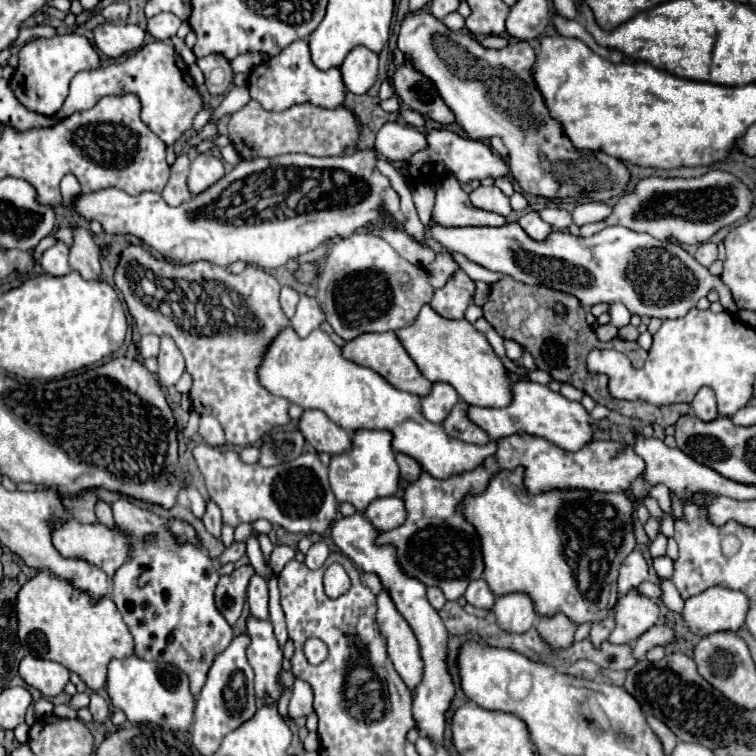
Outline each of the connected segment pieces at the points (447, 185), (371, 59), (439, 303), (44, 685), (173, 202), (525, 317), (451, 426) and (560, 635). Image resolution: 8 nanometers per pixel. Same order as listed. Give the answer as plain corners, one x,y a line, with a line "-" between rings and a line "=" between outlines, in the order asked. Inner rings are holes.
454,176
443,177
436,185
432,218
442,226
502,226
506,218
496,212
474,208
=
364,46
354,48
340,66
344,86
352,94
366,94
378,76
378,56
=
458,270
446,282
444,288
434,292
430,306
442,318
456,320
464,318
464,310
472,302
472,296
474,296
474,282
464,274
464,270
=
24,656
20,660
18,674
26,682
26,686
40,690
42,696
60,694
70,680
70,672
62,664
34,656
=
178,156
174,166
172,166
172,174
170,174
170,180
168,184
164,186
162,190
162,198
166,200
166,204
170,206
178,206
178,204
184,204
186,200
192,198
192,194
188,192
188,186
186,186
186,178
188,178
188,170
190,170
190,160
188,156
=
504,276
500,282
490,286
490,296
488,302
482,306
484,310
484,318
492,324
492,328
506,340
514,340
518,342
524,350
528,350
538,368
546,370
554,380
558,382
566,382
576,386
578,390
582,390
584,394
588,394
594,402
620,412
622,416
628,418
638,418
642,422
650,422
650,424
658,424
662,428
676,424
676,420
684,414
688,414
688,404
670,404
670,406
654,406
642,400
634,400
634,402
624,402
624,400
616,400
608,394
608,378
606,376
598,376
598,374
590,374
586,370
586,356
590,350
594,348
614,348
618,352
624,352
634,368
642,368
646,362
648,352
642,350
636,342
626,342
620,338
614,338
610,342
600,342
594,334
594,330
586,324
584,318
584,308
580,306
576,296
546,288
546,286
528,286
522,282
512,280
510,276
-
560,302
564,304
564,316
558,316
554,310
554,304
=
459,401
443,423
446,434
452,436
452,438
470,442
470,444
478,444
478,446
488,444
488,442
490,442
490,436
488,436
480,426
476,426
476,424
468,418
466,412
468,412
468,404
=
556,612
554,616
542,616
536,624
536,630
552,648
566,648
574,640
576,626
568,616

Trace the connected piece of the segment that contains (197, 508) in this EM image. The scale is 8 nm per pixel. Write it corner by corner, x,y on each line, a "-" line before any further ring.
188,484
186,492
188,492
188,500
190,500
190,508
192,508
194,516
202,520
202,516
204,516
204,512
206,512
206,502
204,502
204,498
198,494
198,490
196,490
192,484

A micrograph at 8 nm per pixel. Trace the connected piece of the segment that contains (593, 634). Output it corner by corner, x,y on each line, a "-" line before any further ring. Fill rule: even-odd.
608,616
606,620
596,622
596,624
592,626
592,630
590,630
590,640
592,640
594,644
600,644
600,642
604,642
604,640
610,636
612,630
614,630
614,618

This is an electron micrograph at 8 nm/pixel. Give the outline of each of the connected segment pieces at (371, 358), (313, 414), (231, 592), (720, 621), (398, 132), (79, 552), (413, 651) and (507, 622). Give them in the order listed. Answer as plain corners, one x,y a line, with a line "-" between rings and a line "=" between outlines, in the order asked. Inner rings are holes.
384,332
384,334
362,334
354,340
350,340
344,348
342,348
342,356
360,364
360,366
366,366
366,368
372,368
374,372
378,372
382,378
386,378
392,386
396,386
398,390
404,390
404,392
410,392
410,394
416,394
416,396
426,396
430,394
430,388
432,388
432,382
426,380
420,370
416,368
414,360
408,356
408,352
404,350
402,342
398,340
396,332
=
320,410
304,412
300,420
300,432
316,448
316,452
336,456
338,452
346,452
346,448
350,448
350,434
=
248,564
248,566
236,568
230,576
222,576
218,582
216,606
230,626
236,624
242,612
242,606
246,600
246,588
252,576
254,576
254,568
=
712,586
706,592
686,600
684,620
686,626
700,636
714,632
736,632
744,626
748,612
748,598
722,586
=
388,122
378,130
374,148
392,164
410,160
414,152
426,148
426,134
422,134
418,128
404,128
400,124
=
66,518
66,520
60,520
58,528
50,524
50,530
52,530
52,544
60,556
74,558
74,560
86,560
102,568
108,576
114,576
114,572
130,558
128,540
118,528
110,530
104,524
80,524
76,518
=
382,590
378,596
378,624
380,632
388,640
388,656
404,680
404,684
414,692
418,684
422,682
422,656
420,656
420,644
416,640
416,634
412,632
410,624
402,618
402,614
396,610
394,602
390,600
388,592
=
522,592
496,598
492,612
496,614
498,626
502,630
516,632
516,634
526,632
530,626
534,626
534,620
536,620
534,602
530,600
530,596

